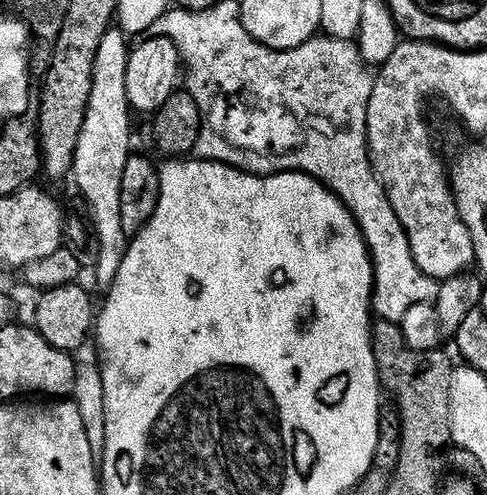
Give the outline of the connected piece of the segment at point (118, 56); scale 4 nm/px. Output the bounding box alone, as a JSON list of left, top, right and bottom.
[70,27,132,287]

